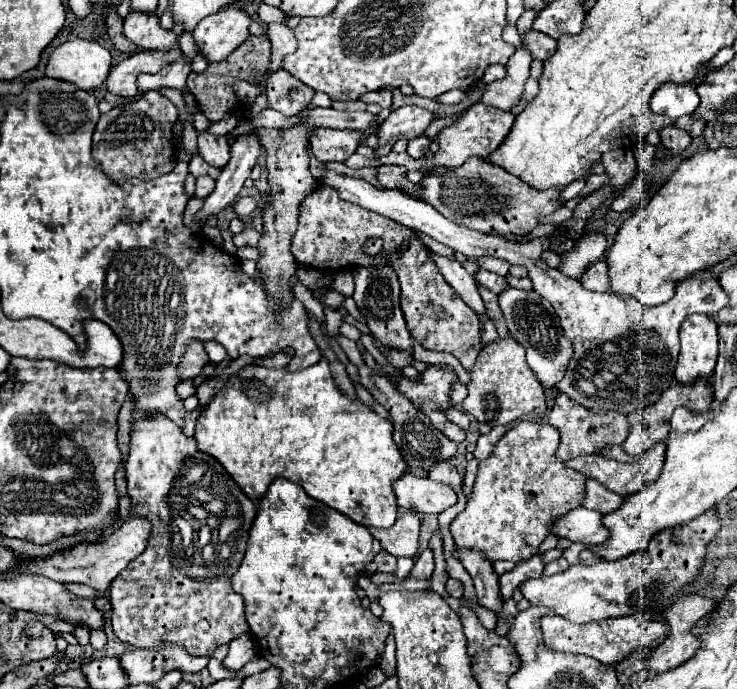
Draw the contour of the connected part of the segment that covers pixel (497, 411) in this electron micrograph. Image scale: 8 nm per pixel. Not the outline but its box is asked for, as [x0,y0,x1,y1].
[462,334,546,426]

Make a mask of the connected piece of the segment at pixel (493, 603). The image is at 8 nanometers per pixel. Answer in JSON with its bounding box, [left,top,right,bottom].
[456,550,504,618]

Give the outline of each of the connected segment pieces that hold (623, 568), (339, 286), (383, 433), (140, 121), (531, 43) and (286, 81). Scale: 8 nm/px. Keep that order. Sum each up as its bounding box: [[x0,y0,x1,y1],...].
[[520,508,720,624],[331,271,355,297],[194,356,406,528],[92,92,178,184],[524,30,556,60],[266,70,314,116]]

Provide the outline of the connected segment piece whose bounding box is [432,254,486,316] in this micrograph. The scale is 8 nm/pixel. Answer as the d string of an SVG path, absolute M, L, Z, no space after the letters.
M432 254L434 256L434 262L438 264L442 276L446 278L446 282L458 292L458 296L462 296L462 300L480 316L480 314L486 314L486 306L482 302L482 296L478 292L478 286L476 286L476 280L464 270L464 266L456 260L448 260L444 256L438 256L438 254Z

